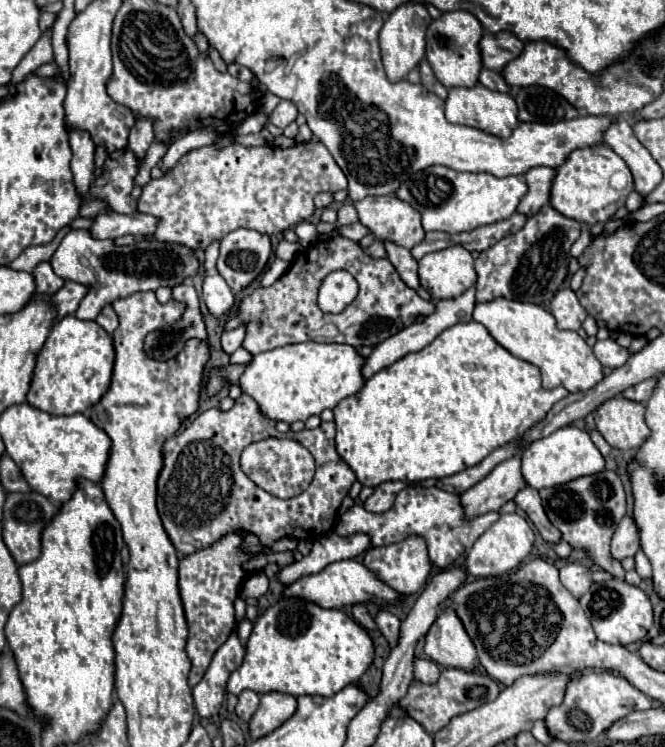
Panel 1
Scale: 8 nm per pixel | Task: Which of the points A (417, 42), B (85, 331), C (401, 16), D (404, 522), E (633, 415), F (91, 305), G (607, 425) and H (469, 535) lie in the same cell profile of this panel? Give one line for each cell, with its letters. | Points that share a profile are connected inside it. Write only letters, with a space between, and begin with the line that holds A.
A C
B
D H
E G
F

